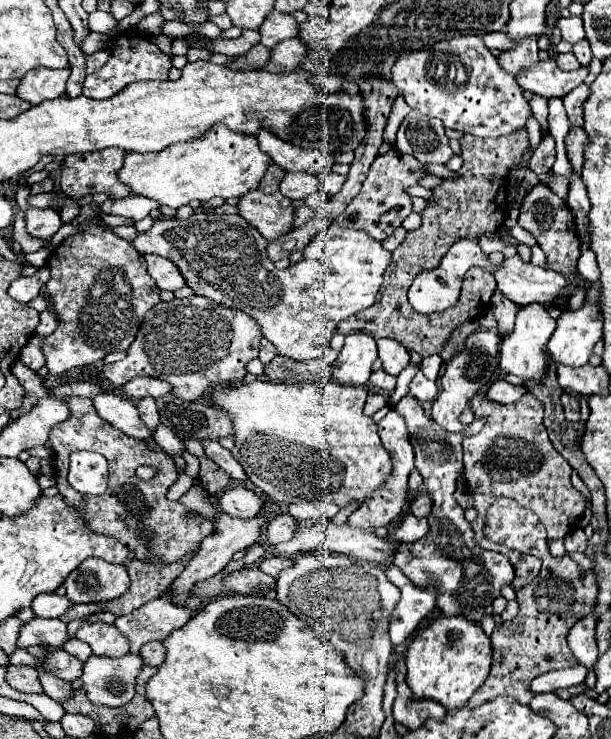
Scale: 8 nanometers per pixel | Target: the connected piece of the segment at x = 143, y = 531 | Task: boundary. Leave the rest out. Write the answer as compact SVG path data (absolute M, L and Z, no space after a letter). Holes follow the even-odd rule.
M68 397L70 417L60 425L50 429L48 443L54 451L54 467L56 467L56 487L66 497L68 503L82 509L88 527L96 533L116 537L122 545L126 545L136 559L152 561L152 563L176 563L184 555L196 551L204 537L214 531L214 519L204 517L202 513L188 509L180 501L168 501L166 493L176 481L176 469L172 457L166 453L150 451L142 441L120 433L120 429L112 427L104 421L90 399L84 397ZM72 451L96 451L108 459L110 465L110 481L104 495L82 495L68 487L68 461ZM154 465L158 469L154 483L144 481L136 475L136 467Z

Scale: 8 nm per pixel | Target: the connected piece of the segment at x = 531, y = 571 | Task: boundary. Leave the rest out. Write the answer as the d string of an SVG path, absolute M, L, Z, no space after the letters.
M502 545L498 551L506 553L508 559L512 561L512 565L514 565L514 571L516 571L516 577L512 581L514 589L520 589L520 587L532 583L532 579L536 577L536 573L540 573L540 559L538 557L524 555L524 553L514 551L514 549L506 547L506 545Z

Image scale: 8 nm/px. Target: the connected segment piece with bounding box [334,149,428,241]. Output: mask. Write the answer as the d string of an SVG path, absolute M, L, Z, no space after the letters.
M390 149L384 155L376 155L366 181L362 183L360 193L348 203L344 213L334 219L334 225L344 225L348 229L362 229L376 241L384 241L412 213L412 195L408 193L408 187L418 185L426 175L428 171L424 171L424 163L396 149Z

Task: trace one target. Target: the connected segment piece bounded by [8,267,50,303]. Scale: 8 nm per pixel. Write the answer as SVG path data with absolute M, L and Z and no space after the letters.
M42 267L36 271L36 275L32 277L18 277L16 281L12 281L12 285L8 287L8 295L16 301L22 301L22 303L28 303L32 301L40 291L42 287L46 285L50 277L50 269L48 267Z

